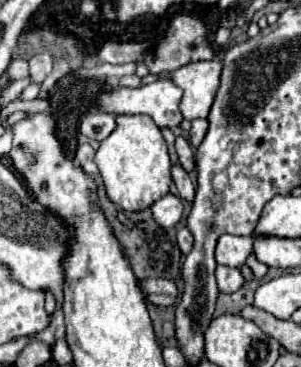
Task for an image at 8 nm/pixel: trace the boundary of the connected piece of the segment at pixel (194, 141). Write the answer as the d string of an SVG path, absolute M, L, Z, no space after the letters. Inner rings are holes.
M195 119L195 121L191 123L191 129L189 129L191 145L197 147L197 145L203 141L205 133L207 133L207 119Z

